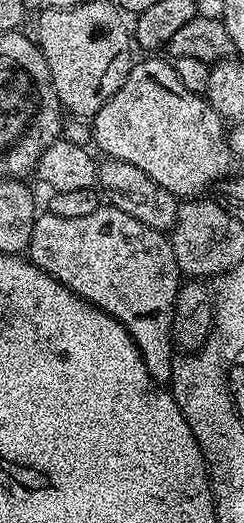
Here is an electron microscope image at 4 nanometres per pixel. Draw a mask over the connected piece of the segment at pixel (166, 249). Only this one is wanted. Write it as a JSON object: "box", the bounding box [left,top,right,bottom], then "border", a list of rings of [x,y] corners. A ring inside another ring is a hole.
{"box":[27,204,183,384],"border":[[[112,204],[98,205],[97,210],[87,216],[70,218],[41,212],[33,221],[27,258],[43,272],[50,274],[55,281],[75,292],[83,301],[119,320],[119,324],[127,328],[131,340],[135,340],[143,356],[143,364],[154,382],[165,384],[172,379],[175,361],[173,309],[177,291],[183,285],[183,275],[175,260],[173,243],[162,231],[147,228],[143,220],[127,216],[127,212],[115,208]]]}

